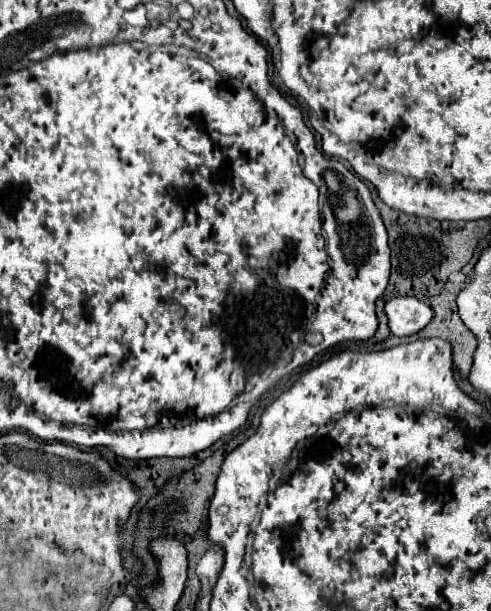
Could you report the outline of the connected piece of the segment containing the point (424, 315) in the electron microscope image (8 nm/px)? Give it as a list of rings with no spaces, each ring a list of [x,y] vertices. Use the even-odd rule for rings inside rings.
[[[395,297],[385,303],[385,313],[389,317],[389,329],[395,337],[409,337],[421,331],[433,317],[427,303],[417,297]]]

